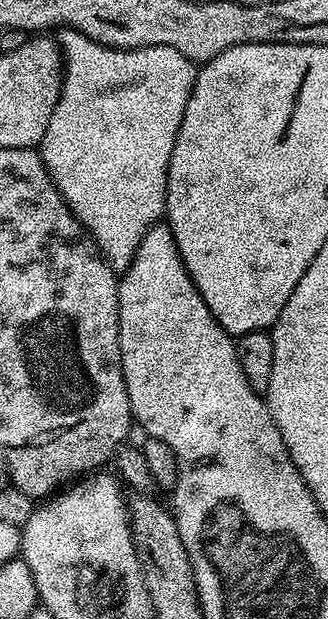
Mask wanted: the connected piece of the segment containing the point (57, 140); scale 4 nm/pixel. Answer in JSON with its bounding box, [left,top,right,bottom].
[39,29,198,271]

